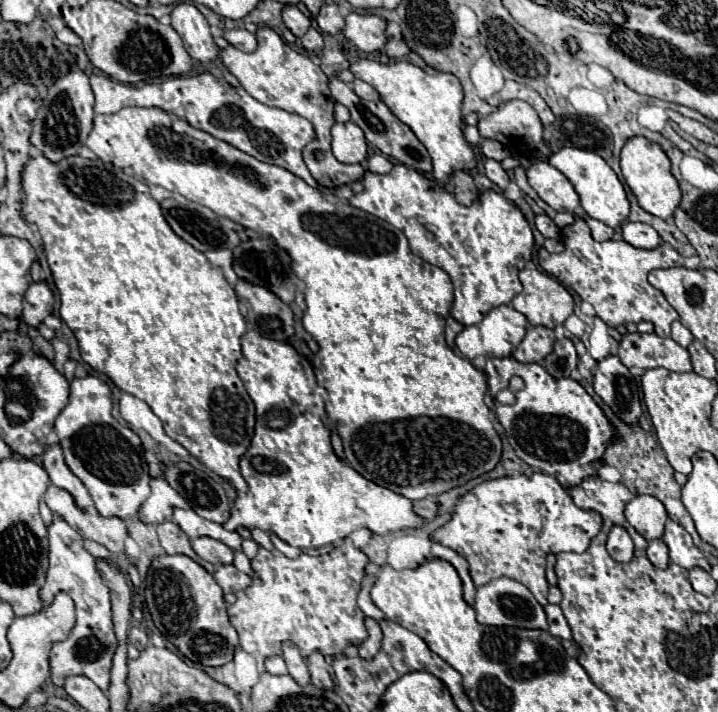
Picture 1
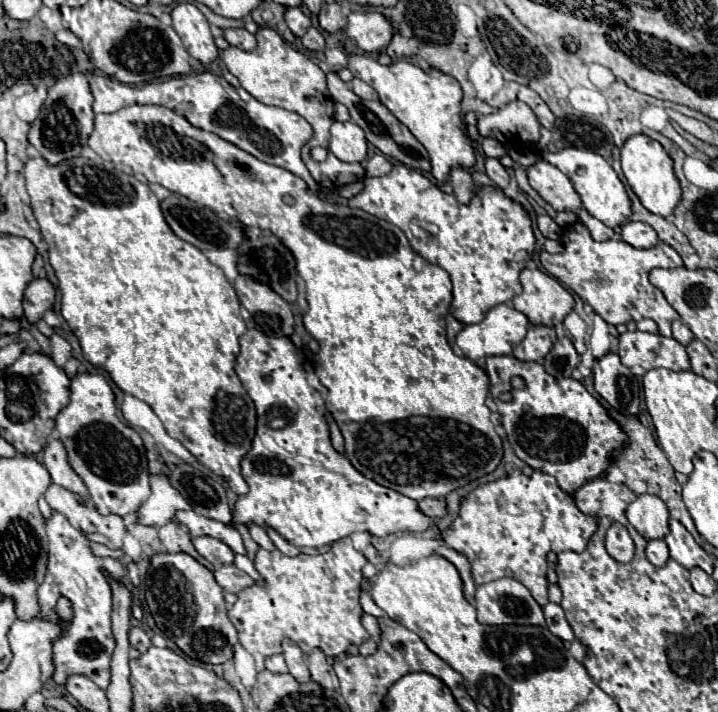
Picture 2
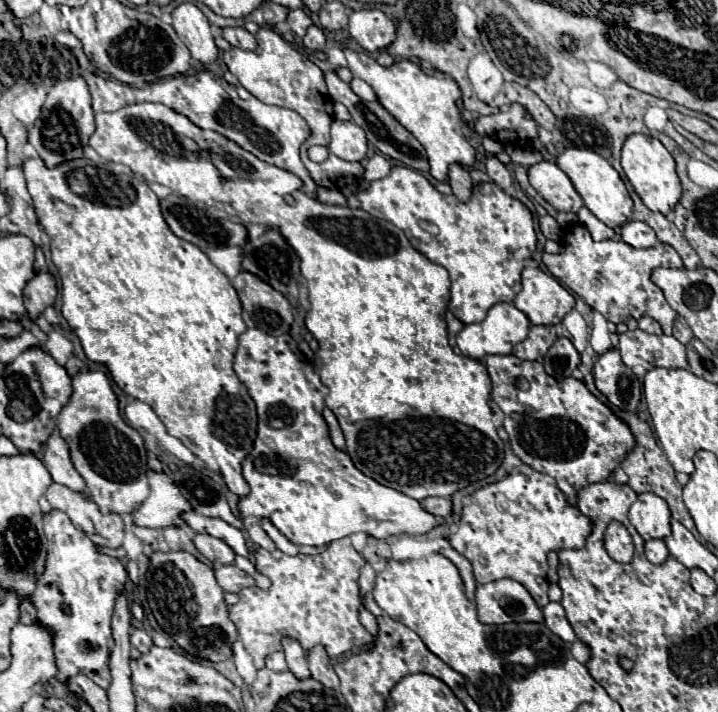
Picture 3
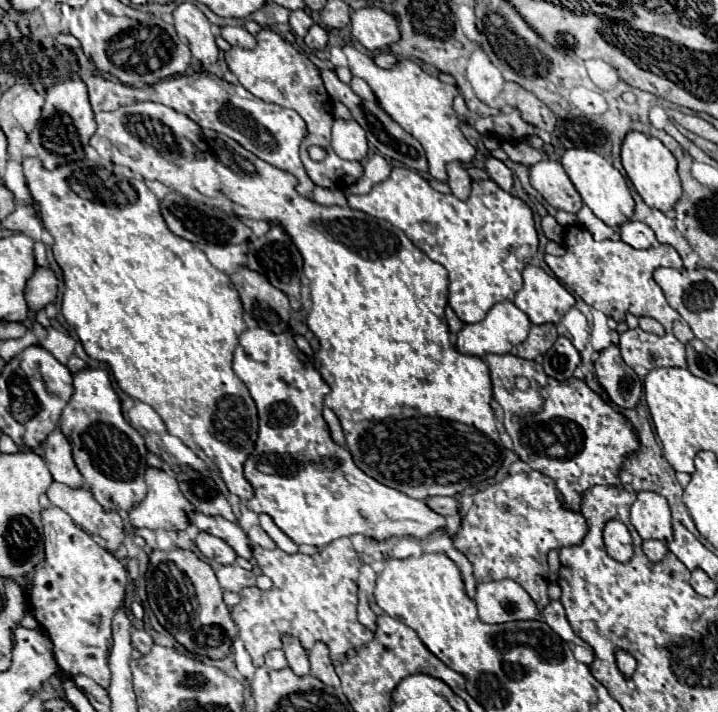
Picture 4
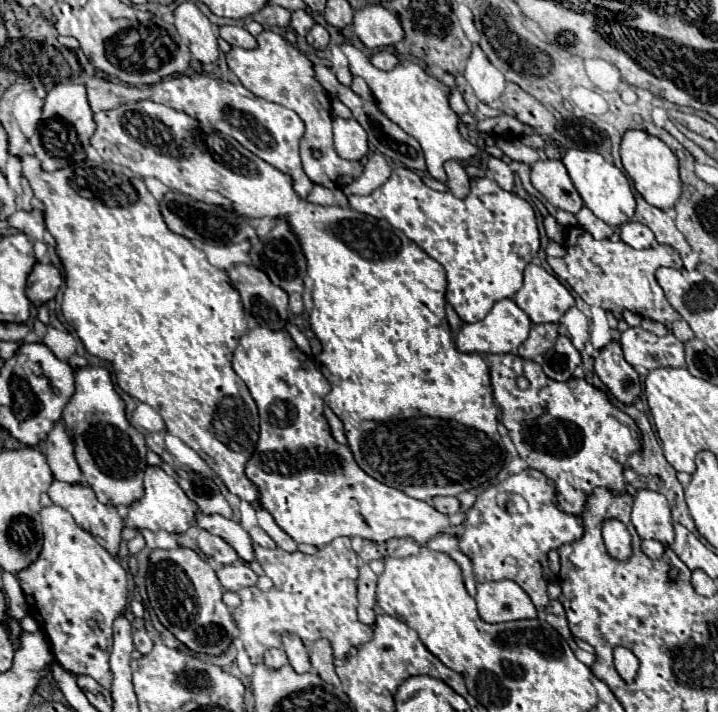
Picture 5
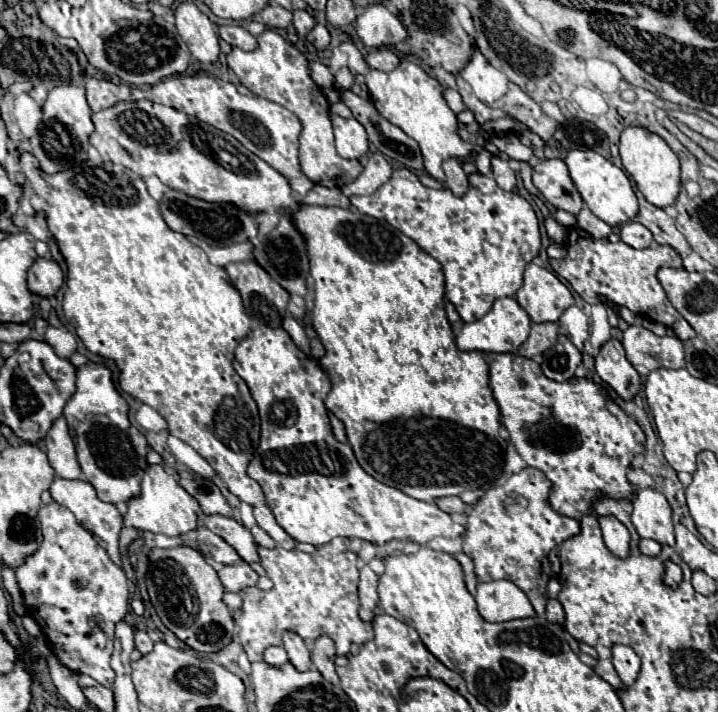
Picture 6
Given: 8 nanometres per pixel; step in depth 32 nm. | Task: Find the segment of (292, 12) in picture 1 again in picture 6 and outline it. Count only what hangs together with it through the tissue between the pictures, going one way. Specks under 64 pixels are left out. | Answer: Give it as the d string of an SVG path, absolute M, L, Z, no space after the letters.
M296 10L296 12L294 12L294 22L292 22L292 24L294 24L298 36L306 36L306 34L314 28L316 20L314 20L306 10Z

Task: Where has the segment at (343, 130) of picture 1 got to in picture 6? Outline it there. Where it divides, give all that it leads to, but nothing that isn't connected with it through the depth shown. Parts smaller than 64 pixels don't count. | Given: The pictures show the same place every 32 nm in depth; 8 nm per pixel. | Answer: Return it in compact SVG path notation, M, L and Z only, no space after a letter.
M336 114L330 116L336 138L336 152L342 158L358 160L368 152L368 138L364 126L356 118L340 118Z

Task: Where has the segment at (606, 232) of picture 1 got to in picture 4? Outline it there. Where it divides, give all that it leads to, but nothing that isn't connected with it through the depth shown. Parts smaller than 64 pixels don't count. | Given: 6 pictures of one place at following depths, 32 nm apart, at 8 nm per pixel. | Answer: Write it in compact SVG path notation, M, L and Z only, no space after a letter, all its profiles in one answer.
M582 206L580 212L576 214L578 216L578 222L592 234L594 240L606 240L606 238L614 238L614 230L610 226L606 226L602 220L598 220L590 208Z

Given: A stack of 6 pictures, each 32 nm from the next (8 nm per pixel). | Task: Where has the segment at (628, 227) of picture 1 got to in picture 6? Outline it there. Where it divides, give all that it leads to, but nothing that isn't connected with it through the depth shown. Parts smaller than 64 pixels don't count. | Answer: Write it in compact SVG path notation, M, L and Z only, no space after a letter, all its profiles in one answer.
M626 222L620 228L620 238L622 238L622 242L626 242L632 248L648 248L654 242L652 232L638 222Z

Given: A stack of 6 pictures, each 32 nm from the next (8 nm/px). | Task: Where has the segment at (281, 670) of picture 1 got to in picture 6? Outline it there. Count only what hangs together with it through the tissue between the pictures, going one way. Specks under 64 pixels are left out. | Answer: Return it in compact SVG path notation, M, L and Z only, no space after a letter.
M272 646L272 648L268 648L264 652L264 662L270 664L270 666L274 666L274 668L278 668L278 666L282 666L282 664L288 662L288 654L280 646Z

